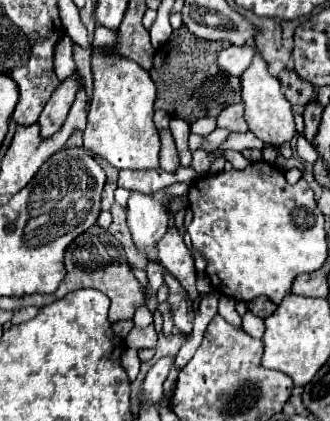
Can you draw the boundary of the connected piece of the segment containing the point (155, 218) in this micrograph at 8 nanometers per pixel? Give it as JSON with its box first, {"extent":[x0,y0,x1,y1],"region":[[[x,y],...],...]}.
{"extent":[127,191,169,259],"region":[[[131,191],[127,205],[127,225],[139,251],[149,259],[157,259],[155,243],[161,239],[161,235],[165,235],[169,227],[169,211],[165,205],[151,195]]]}

